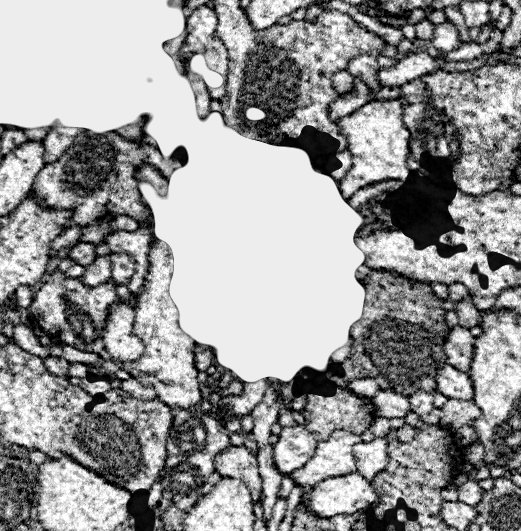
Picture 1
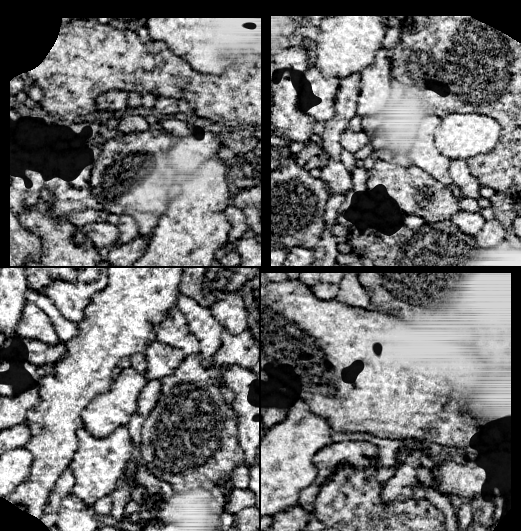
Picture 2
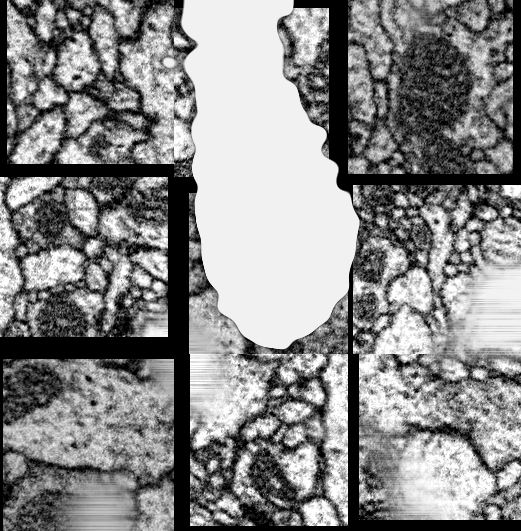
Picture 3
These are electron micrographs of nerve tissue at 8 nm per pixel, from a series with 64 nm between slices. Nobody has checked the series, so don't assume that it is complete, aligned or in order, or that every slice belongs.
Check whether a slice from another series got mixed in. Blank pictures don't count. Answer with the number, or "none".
none

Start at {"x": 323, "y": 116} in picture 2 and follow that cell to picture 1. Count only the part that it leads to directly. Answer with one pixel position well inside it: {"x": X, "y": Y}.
{"x": 235, "y": 462}

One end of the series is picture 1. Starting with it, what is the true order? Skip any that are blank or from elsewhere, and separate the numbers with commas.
1, 3, 2

